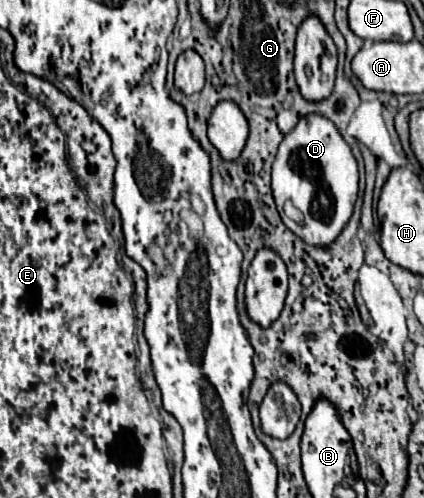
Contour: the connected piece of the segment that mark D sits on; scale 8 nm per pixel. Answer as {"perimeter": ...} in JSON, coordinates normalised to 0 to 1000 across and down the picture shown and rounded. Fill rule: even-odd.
{"perimeter":[[[757,229],[715,233],[696,261],[682,265],[663,285],[639,353],[649,410],[672,454],[738,494],[781,490],[828,438],[847,382],[842,321],[823,289],[800,269],[795,253]],[[672,402],[686,402],[691,414],[710,422],[715,446],[677,438],[677,430],[667,426]]]}

